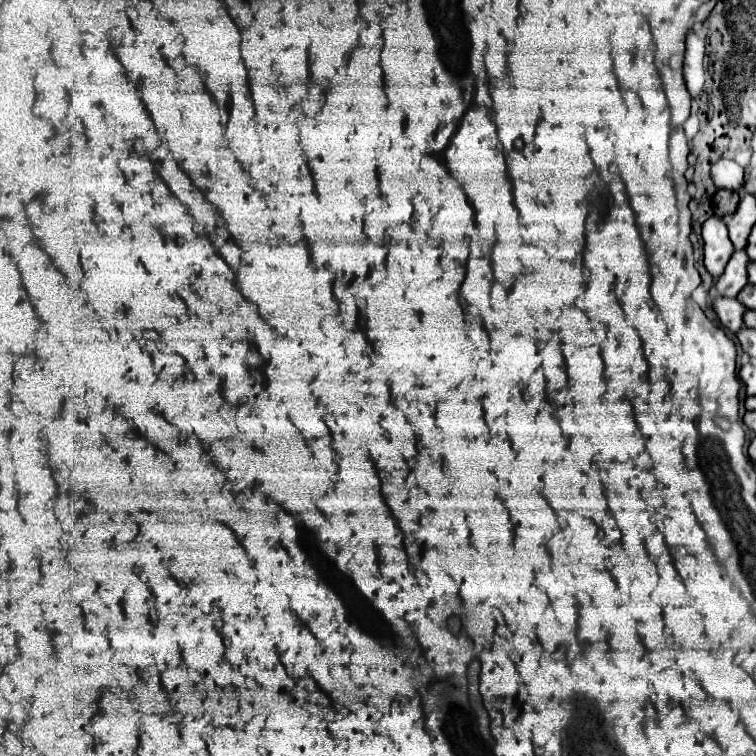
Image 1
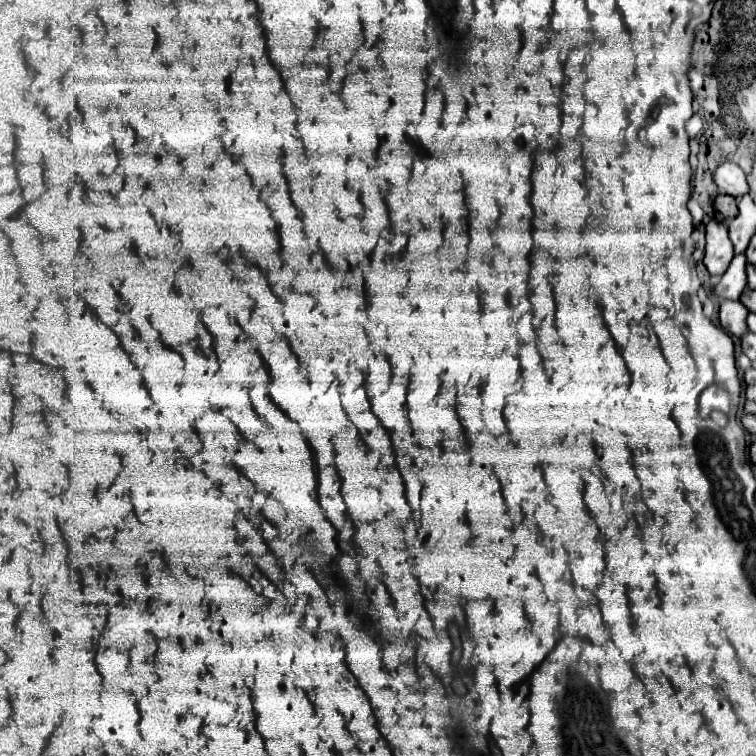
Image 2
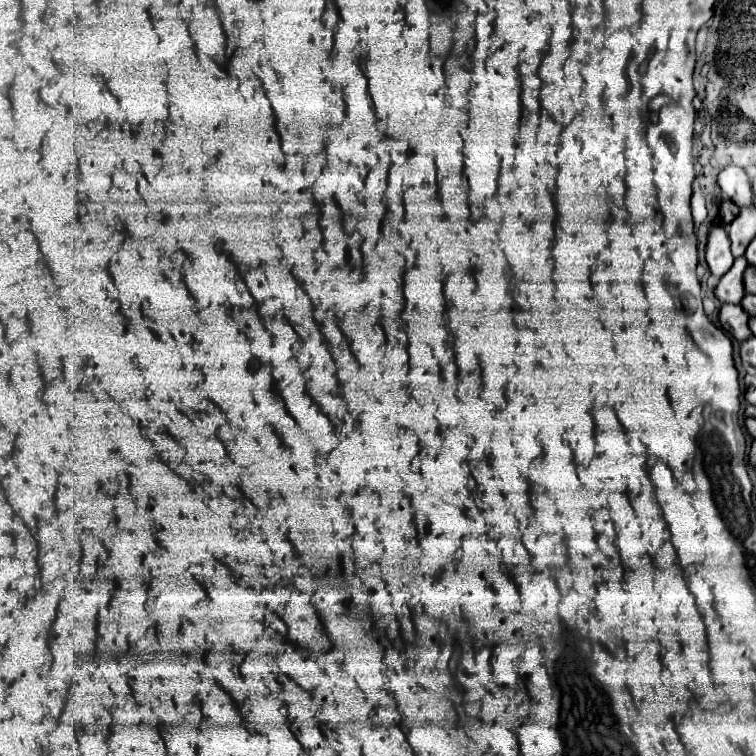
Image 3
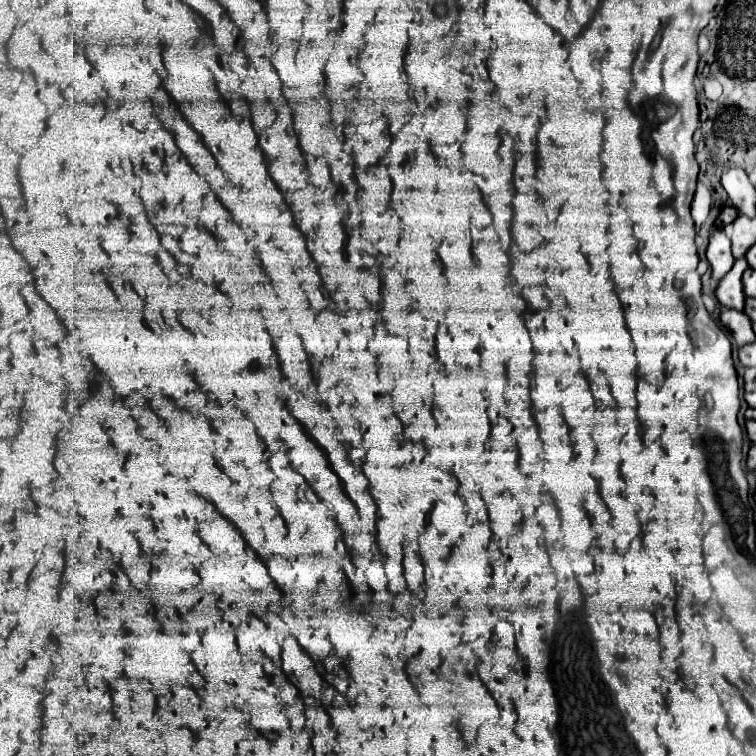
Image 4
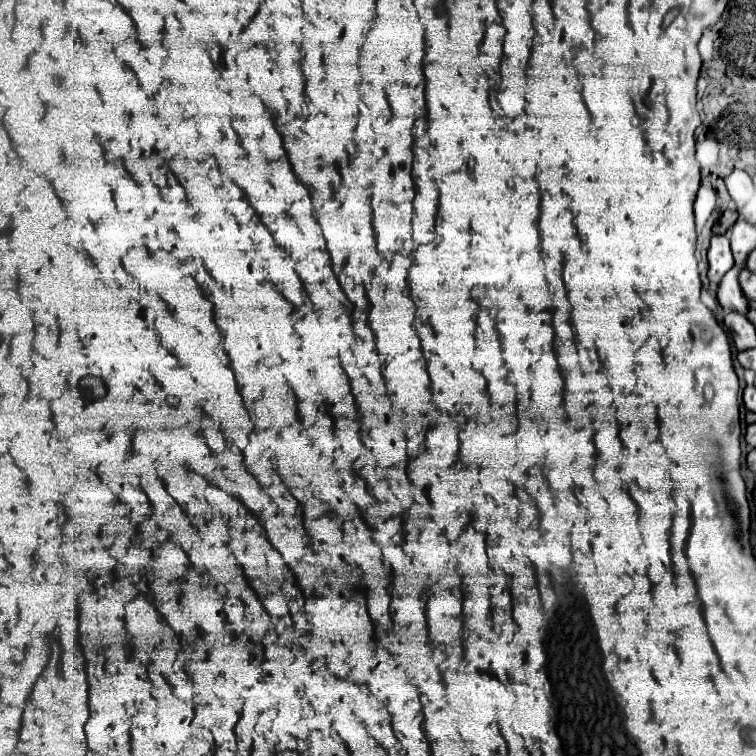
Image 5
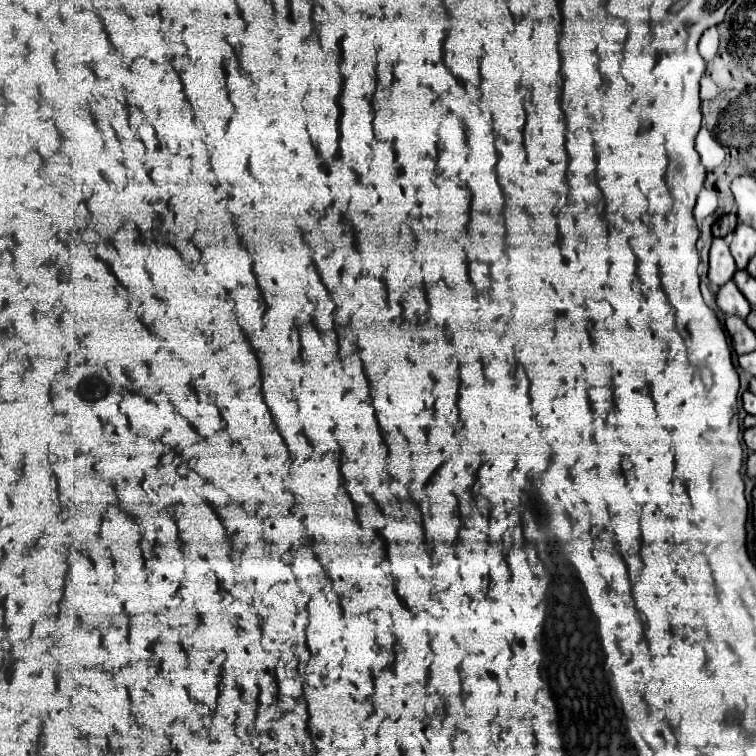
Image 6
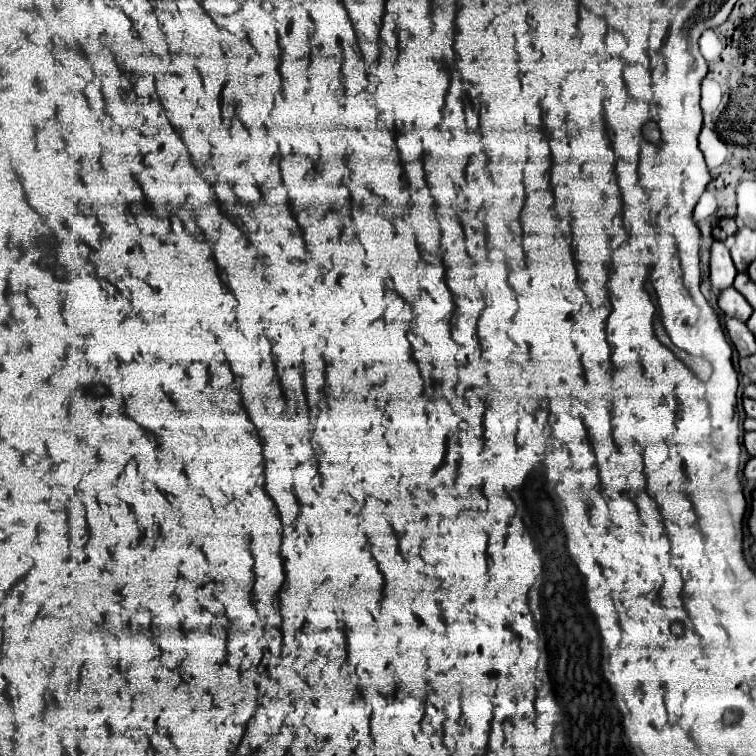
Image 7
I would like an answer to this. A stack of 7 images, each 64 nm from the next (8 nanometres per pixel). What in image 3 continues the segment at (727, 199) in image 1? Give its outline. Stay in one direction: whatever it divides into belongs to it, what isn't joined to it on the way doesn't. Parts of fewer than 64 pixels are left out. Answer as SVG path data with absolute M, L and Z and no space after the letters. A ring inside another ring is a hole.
M724 200L722 202L722 206L720 206L720 222L722 224L728 224L728 222L732 222L736 216L738 216L738 206L736 204L732 204L730 200Z

